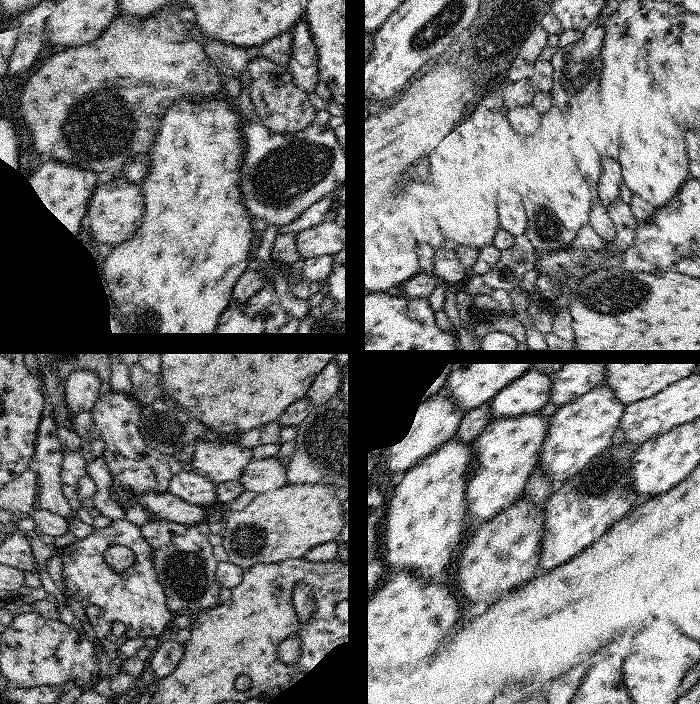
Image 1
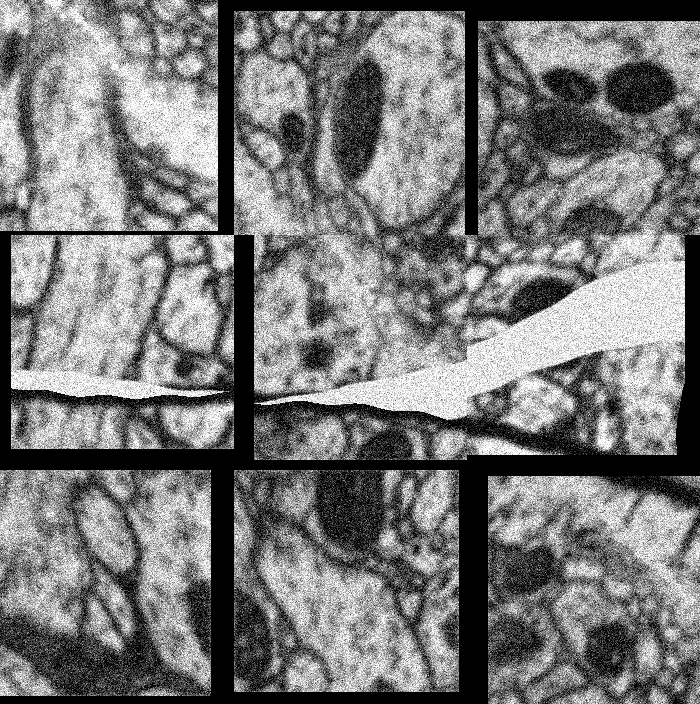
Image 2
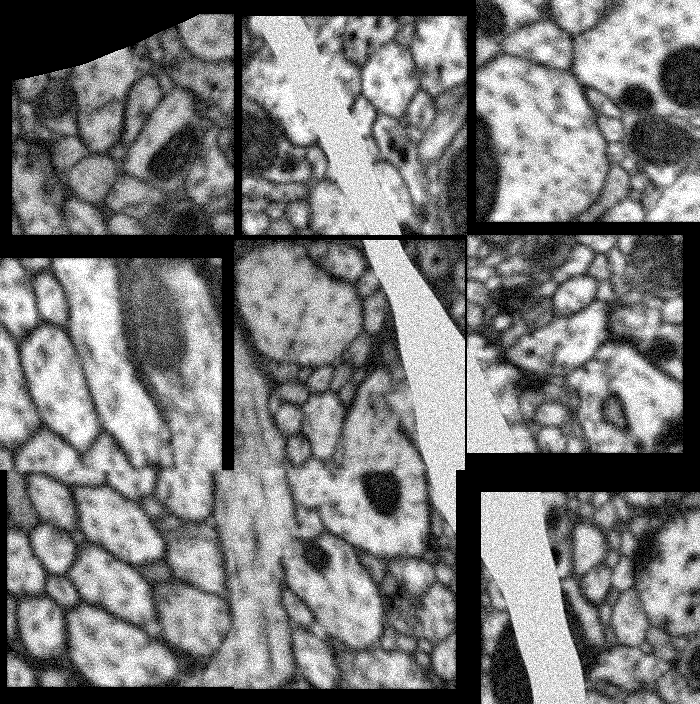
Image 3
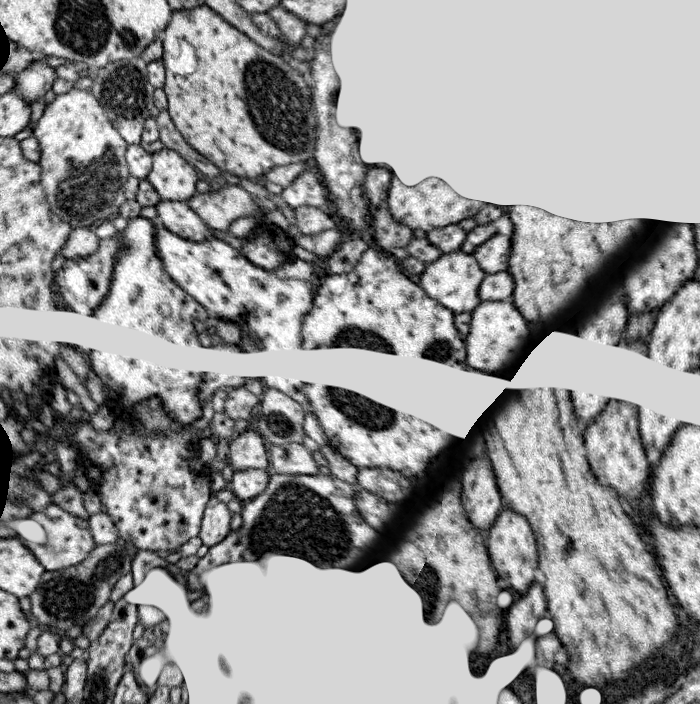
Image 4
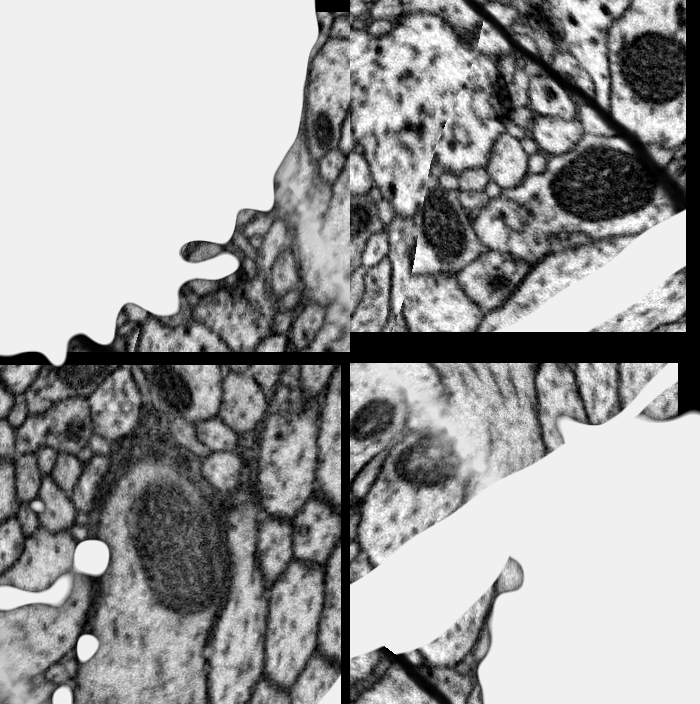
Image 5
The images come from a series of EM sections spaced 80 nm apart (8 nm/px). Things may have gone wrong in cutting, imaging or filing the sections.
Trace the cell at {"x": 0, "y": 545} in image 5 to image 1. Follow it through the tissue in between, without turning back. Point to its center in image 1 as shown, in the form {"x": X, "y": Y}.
{"x": 510, "y": 218}

